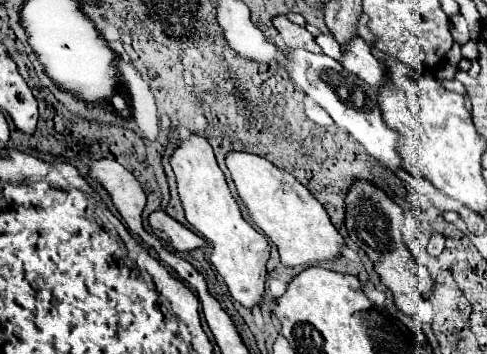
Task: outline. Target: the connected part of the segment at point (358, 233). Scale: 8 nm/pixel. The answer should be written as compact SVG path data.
M358 181L358 183L352 185L352 189L348 193L348 199L346 199L346 229L348 229L348 235L372 259L374 269L380 275L382 283L392 291L394 305L398 307L398 311L402 311L408 317L418 319L418 299L422 299L422 295L418 293L416 267L412 269L410 275L404 273L404 263L402 261L414 261L414 257L408 251L408 247L404 247L404 243L400 239L402 223L404 223L402 209L394 201L390 201L384 191L380 191L378 187L374 187L372 183L366 183L366 181Z

